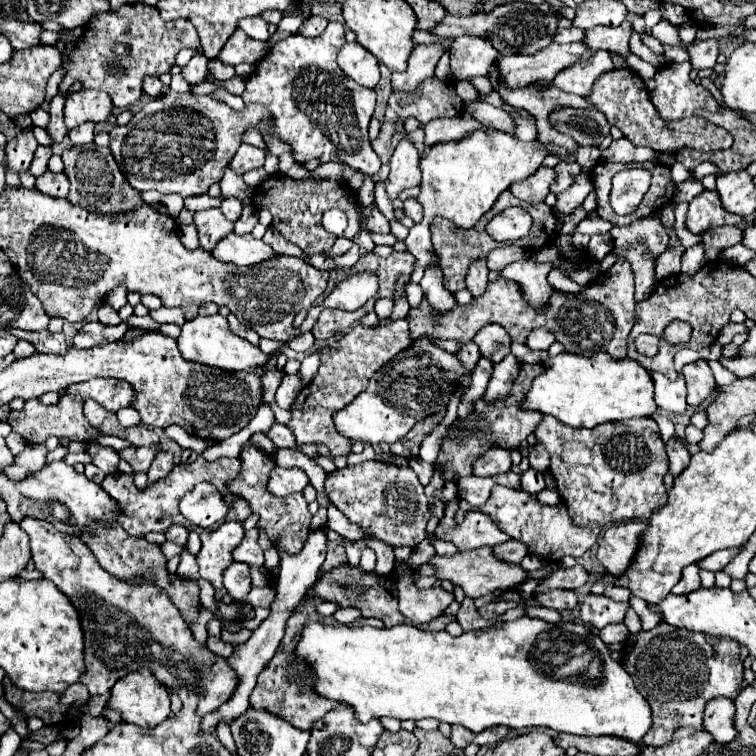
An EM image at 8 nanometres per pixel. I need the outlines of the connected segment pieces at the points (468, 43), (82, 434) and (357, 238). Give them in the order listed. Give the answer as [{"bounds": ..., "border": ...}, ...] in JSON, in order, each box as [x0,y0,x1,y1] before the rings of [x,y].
[{"bounds":[450,36,496,80],"border":[[[460,36],[450,48],[452,80],[470,80],[474,76],[486,76],[490,64],[496,60],[496,48],[484,38]]]},{"bounds":[8,396,104,444],"border":[[[62,396],[58,400],[58,404],[52,406],[44,406],[38,400],[26,400],[22,410],[12,410],[8,422],[12,424],[14,432],[18,432],[28,444],[44,444],[48,436],[60,436],[60,438],[68,438],[68,440],[78,440],[78,442],[88,442],[88,440],[96,440],[100,436],[104,436],[100,430],[92,428],[92,424],[88,424],[84,412],[82,412],[82,400],[76,396]]]},{"bounds":[353,230,375,252],"border":[[[360,230],[353,238],[354,243],[359,247],[365,248],[368,252],[372,252],[375,243],[373,242],[370,234],[364,230]]]}]

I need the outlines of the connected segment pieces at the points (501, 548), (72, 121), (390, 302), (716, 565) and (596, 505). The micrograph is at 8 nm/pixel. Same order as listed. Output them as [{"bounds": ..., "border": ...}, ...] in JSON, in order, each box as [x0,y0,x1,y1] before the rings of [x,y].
[{"bounds":[496,540,528,564],"border":[[[508,540],[504,544],[498,544],[496,546],[496,556],[500,560],[506,560],[506,562],[514,562],[514,564],[520,564],[522,558],[528,554],[528,548],[516,540]]]},{"bounds":[64,90,112,130],"border":[[[78,90],[66,96],[64,108],[64,122],[68,130],[84,124],[106,124],[112,116],[112,98],[102,90]]]},{"bounds":[374,298,394,318],"border":[[[380,298],[380,300],[376,302],[374,312],[376,312],[380,318],[388,318],[390,312],[392,312],[392,308],[394,308],[394,298]]]},{"bounds":[698,548,740,572],"border":[[[732,548],[732,550],[718,550],[718,552],[714,552],[714,554],[710,554],[710,556],[706,556],[706,558],[702,558],[700,562],[698,562],[698,566],[700,568],[704,568],[704,570],[712,570],[712,572],[718,572],[718,570],[722,570],[734,556],[736,556],[736,552],[740,552],[740,548]]]},{"bounds":[534,416,668,526],"border":[[[544,416],[534,436],[550,454],[550,474],[556,480],[558,494],[574,524],[608,526],[634,518],[648,520],[656,508],[668,502],[662,484],[668,472],[666,446],[660,432],[648,424],[644,428],[634,428],[632,424],[616,422],[588,430],[568,428],[554,416]]]}]

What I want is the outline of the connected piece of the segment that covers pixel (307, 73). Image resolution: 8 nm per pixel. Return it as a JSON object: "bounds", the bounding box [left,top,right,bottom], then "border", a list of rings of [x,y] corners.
{"bounds":[242,22,382,174],"border":[[[330,22],[324,34],[316,38],[292,34],[280,40],[250,74],[242,100],[268,108],[272,114],[272,136],[288,142],[298,162],[312,158],[322,158],[324,162],[340,160],[360,172],[374,174],[382,164],[368,140],[376,92],[356,84],[340,70],[336,56],[344,44],[346,30],[340,22]]]}

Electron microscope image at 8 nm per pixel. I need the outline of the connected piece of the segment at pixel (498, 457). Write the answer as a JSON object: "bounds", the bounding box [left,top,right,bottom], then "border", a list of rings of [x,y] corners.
{"bounds":[472,448,510,476],"border":[[[490,448],[488,452],[484,452],[484,456],[480,456],[476,460],[476,464],[472,466],[474,476],[496,476],[496,474],[504,474],[510,470],[510,452],[502,450],[502,448]]]}

